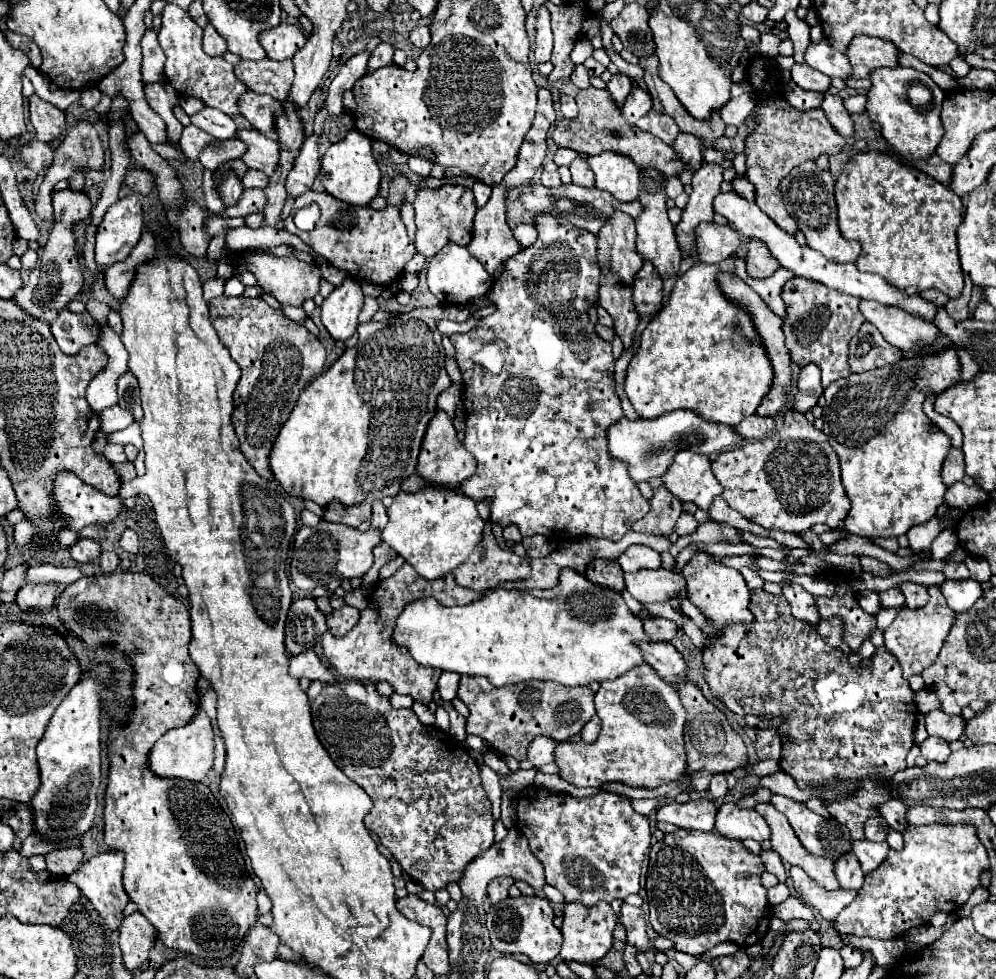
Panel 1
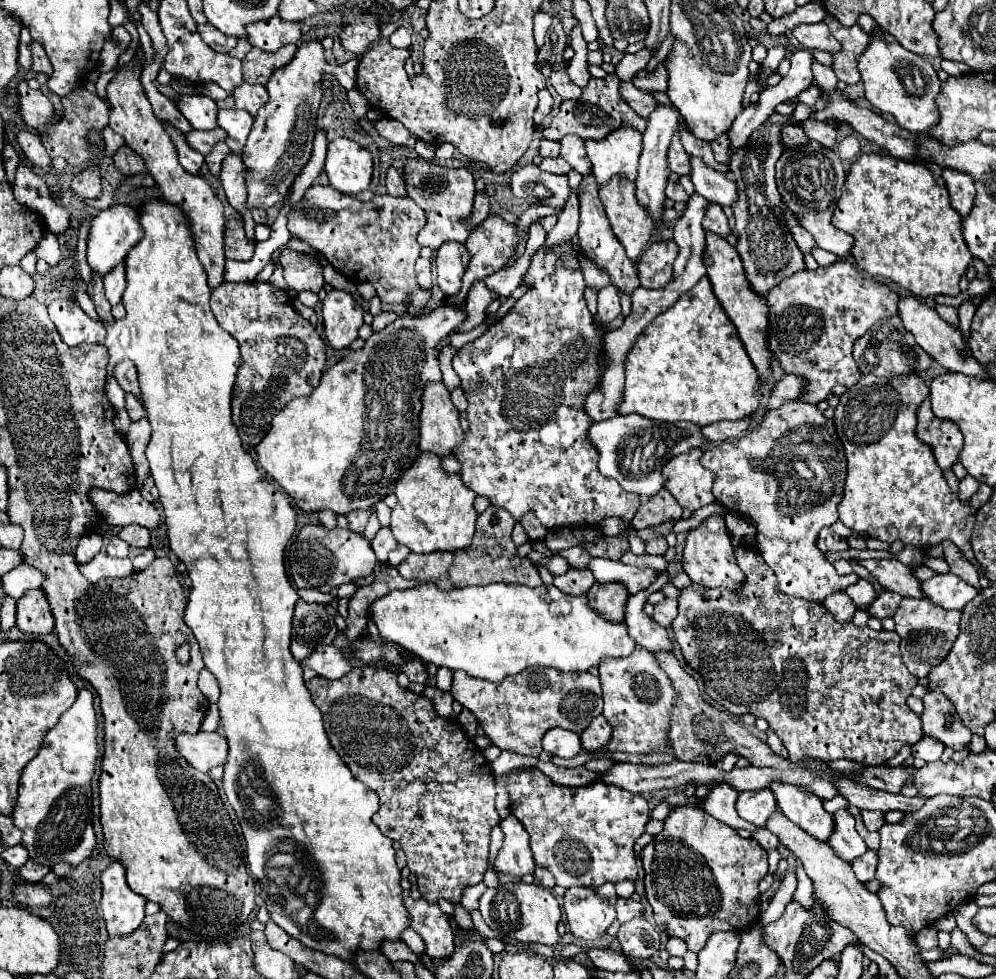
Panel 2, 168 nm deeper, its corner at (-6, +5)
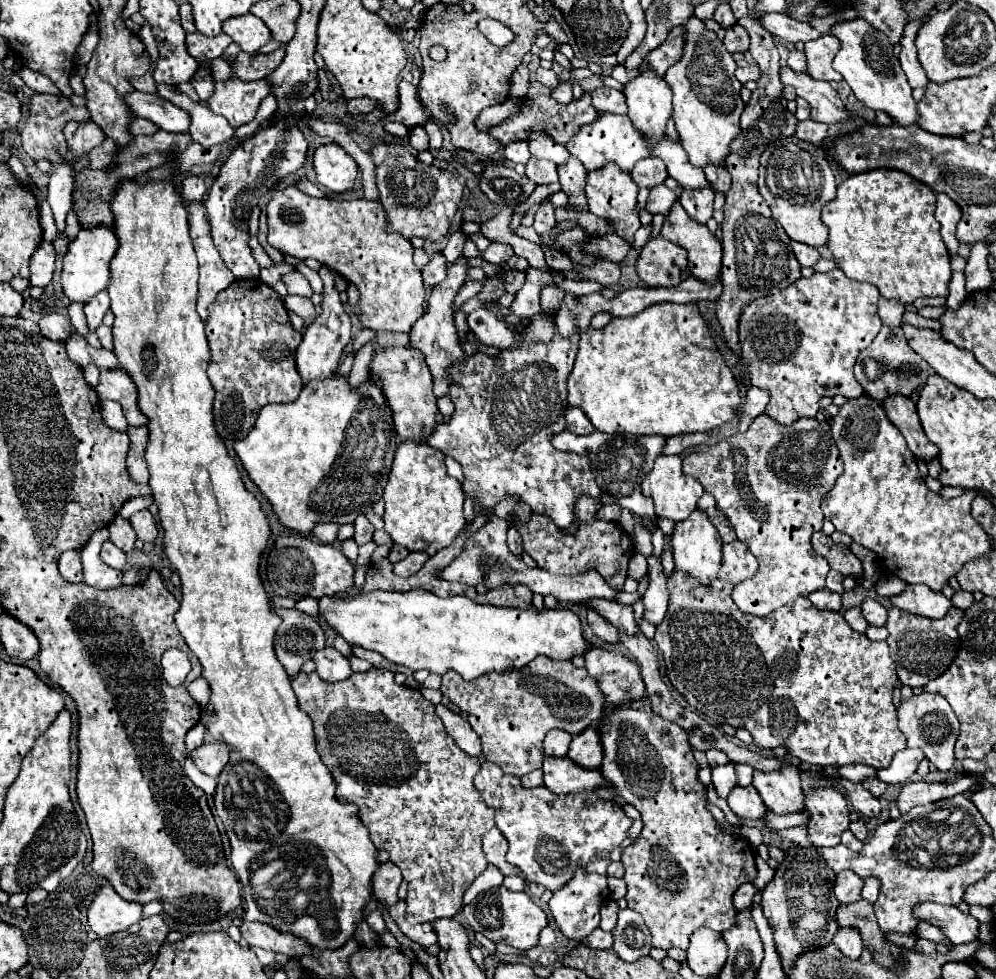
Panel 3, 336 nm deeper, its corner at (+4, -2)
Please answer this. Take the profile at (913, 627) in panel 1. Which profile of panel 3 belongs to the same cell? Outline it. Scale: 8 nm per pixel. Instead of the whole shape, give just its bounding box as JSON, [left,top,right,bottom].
[886,606,962,688]

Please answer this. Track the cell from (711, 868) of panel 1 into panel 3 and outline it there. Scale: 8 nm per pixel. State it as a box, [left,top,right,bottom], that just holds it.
[598,698,756,950]

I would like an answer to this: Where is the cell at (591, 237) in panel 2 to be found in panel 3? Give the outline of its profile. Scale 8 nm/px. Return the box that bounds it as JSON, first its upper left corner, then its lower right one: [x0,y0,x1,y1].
[558,156,588,212]

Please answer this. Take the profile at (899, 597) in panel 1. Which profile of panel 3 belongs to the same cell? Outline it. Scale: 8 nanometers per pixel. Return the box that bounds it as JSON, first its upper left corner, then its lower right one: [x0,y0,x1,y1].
[862,600,886,626]

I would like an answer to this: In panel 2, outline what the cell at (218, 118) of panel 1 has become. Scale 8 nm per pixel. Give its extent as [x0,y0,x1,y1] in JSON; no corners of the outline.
[174,95,218,131]

